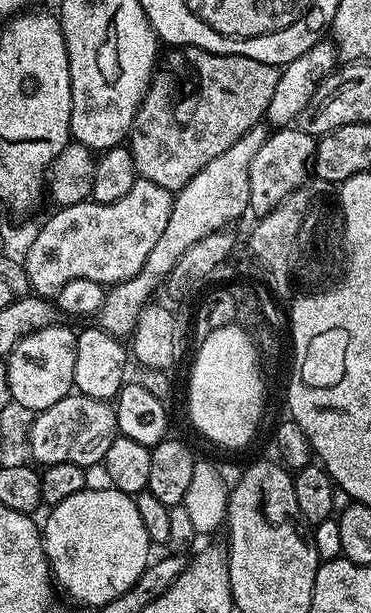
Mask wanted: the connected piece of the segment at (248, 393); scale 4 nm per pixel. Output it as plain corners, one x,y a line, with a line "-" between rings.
227,328
215,332
215,336
211,336
211,340
207,340
207,344
203,344
203,356
193,356
191,363
191,381
187,384
187,412
191,415
191,424
204,436
207,440
212,440
215,444
220,444
223,448
243,448
255,436
255,427
260,427
259,420
259,376
255,376
255,356
251,356
251,344
247,344
247,340
243,340
241,330
236,328

